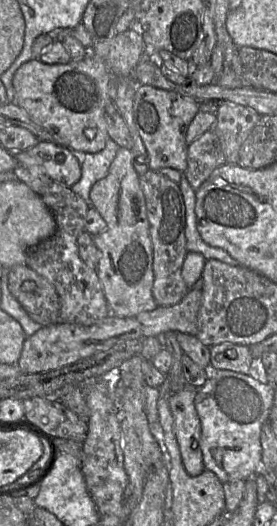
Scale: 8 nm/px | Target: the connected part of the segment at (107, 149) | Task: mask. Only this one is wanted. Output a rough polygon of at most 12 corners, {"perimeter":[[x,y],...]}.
{"perimeter":[[119,146],[79,154],[81,177],[70,188],[89,203],[91,187],[108,173]]}

